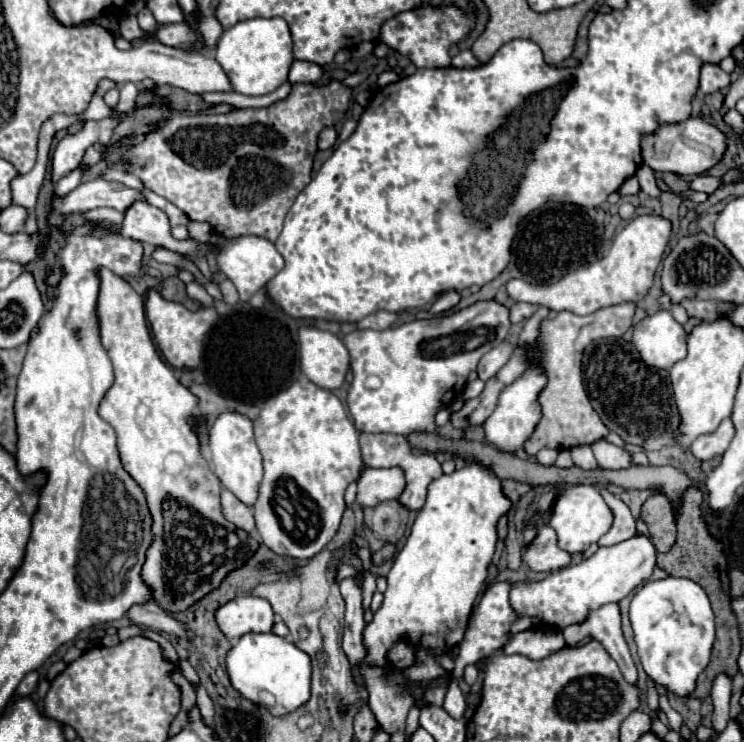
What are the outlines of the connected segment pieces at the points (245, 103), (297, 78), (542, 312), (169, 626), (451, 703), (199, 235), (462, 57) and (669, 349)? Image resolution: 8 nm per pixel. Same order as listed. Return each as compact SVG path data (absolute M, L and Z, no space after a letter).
M285 83L281 85L281 89L275 89L273 93L267 93L265 97L245 97L239 93L203 93L203 101L207 103L229 103L235 107L267 107L279 99L285 99L291 91L291 85Z
M295 61L289 69L289 83L317 83L323 75L323 69L319 65L313 65L311 61Z
M539 307L537 313L535 313L531 319L527 319L527 323L525 323L525 327L523 327L521 335L519 335L519 345L527 345L527 343L533 343L533 341L535 341L539 321L545 319L547 315L549 315L549 309L541 309L541 307Z
M147 603L147 605L135 605L129 611L129 619L135 625L147 625L155 631L163 631L163 633L173 633L177 637L183 637L187 633L187 625L177 621L173 615L165 613L165 609L161 609L157 603Z
M453 671L451 683L449 683L449 689L447 689L447 695L445 695L445 703L443 703L443 709L445 709L453 719L461 719L463 713L465 713L465 707L467 707L465 697L463 697L459 685L457 685L459 677L461 677L461 673Z
M189 221L189 231L191 231L191 239L197 239L197 241L207 241L207 239L209 239L209 231L211 231L211 227L209 227L207 223Z
M461 51L461 53L457 53L455 57L453 57L453 61L451 61L451 65L453 67L479 67L481 65L481 61L477 61L477 57L471 53L471 51Z
M667 309L641 319L633 327L633 345L641 359L657 369L671 369L687 357L687 333Z

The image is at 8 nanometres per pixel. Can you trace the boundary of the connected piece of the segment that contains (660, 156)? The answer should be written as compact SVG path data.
M689 117L683 123L665 123L641 137L641 157L647 167L657 173L671 171L677 175L697 175L713 167L725 151L723 133L705 123L701 117Z

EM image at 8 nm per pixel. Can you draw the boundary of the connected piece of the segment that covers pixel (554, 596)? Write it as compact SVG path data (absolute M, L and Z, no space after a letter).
M637 533L617 545L611 545L611 547L599 547L599 551L585 559L585 561L579 561L579 563L573 563L561 571L555 571L551 573L547 579L543 581L523 581L523 583L515 583L513 589L511 589L511 607L519 613L519 615L531 615L533 617L533 623L537 627L543 625L549 625L549 627L567 627L571 623L579 623L587 617L589 611L605 605L605 603L619 603L623 597L627 597L635 587L639 587L643 581L647 581L651 575L653 575L653 569L657 567L657 549L651 541L649 535L643 535L643 533Z

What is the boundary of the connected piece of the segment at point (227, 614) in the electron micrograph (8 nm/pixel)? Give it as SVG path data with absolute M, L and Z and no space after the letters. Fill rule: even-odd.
M241 595L221 605L215 611L215 621L221 633L231 641L245 633L269 633L273 627L273 609L261 597Z

